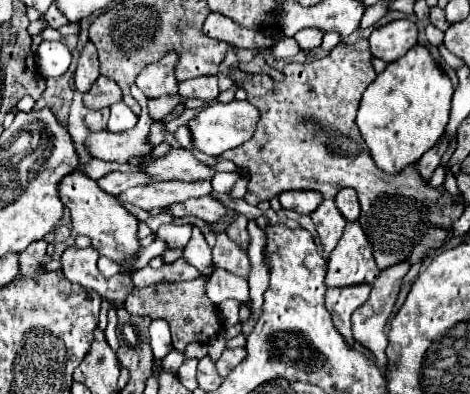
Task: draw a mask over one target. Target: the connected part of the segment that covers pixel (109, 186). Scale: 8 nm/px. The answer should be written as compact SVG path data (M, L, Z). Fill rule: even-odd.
M134 171L134 173L108 173L108 175L98 179L100 189L110 193L110 195L114 195L114 197L124 193L128 187L134 187L134 183L146 185L146 183L152 183L152 179L146 179L146 175L142 175L142 171Z

